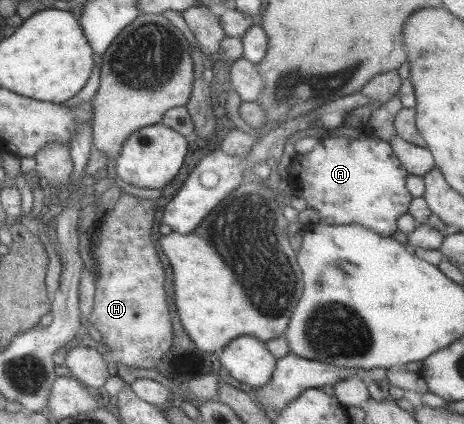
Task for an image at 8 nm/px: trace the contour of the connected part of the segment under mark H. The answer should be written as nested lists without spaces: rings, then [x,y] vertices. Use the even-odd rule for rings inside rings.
[[[123,193],[114,209],[100,221],[96,229],[96,261],[100,272],[95,283],[94,308],[88,317],[88,323],[100,331],[108,348],[112,350],[115,363],[137,368],[157,367],[173,341],[171,311],[167,307],[165,293],[165,271],[155,245],[151,242],[153,213],[155,205],[151,201]]]

